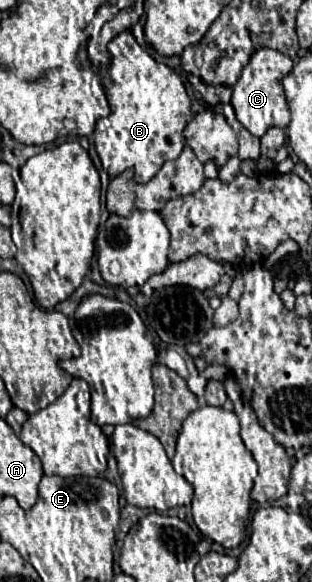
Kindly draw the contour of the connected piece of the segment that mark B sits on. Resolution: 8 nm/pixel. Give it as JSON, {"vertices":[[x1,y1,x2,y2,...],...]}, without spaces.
{"vertices":[[131,31,119,33,107,47,111,53,111,67,103,86,111,115,97,121,93,144,109,177,133,167,135,181,147,183,165,161,177,159,183,151,183,129,193,117,191,99,179,75,143,51]]}

